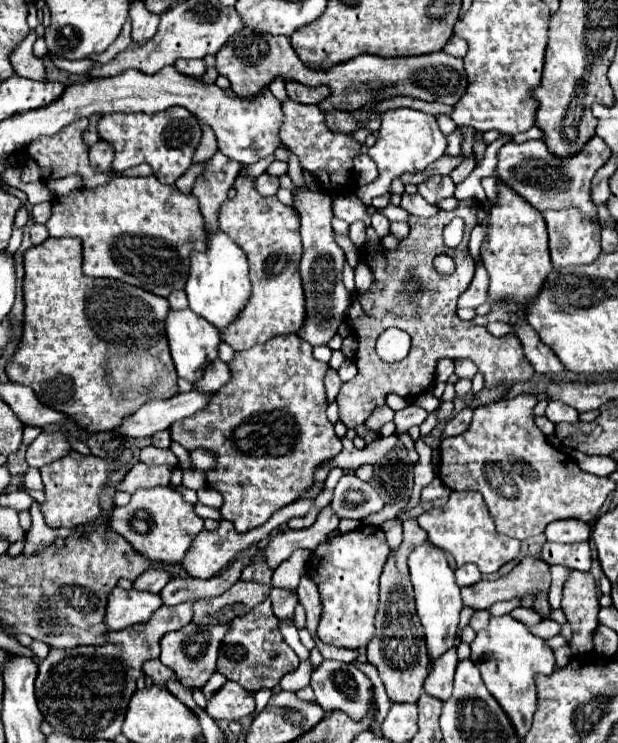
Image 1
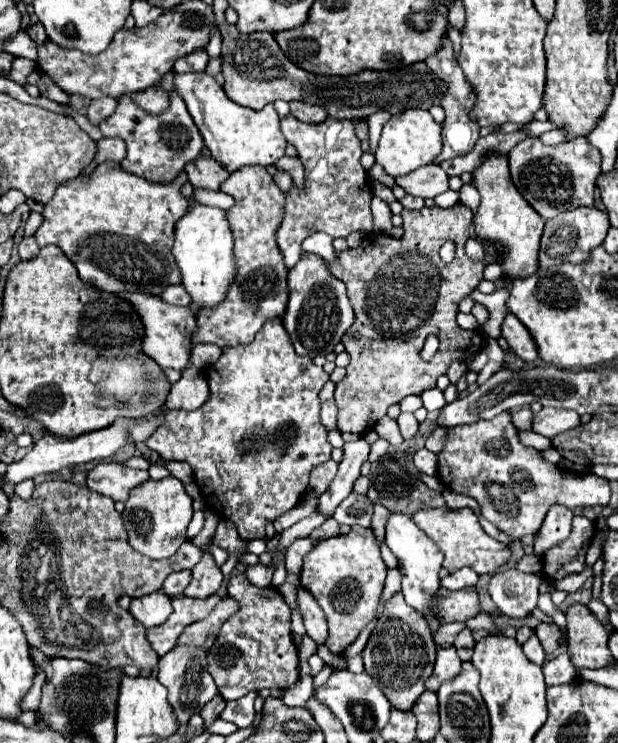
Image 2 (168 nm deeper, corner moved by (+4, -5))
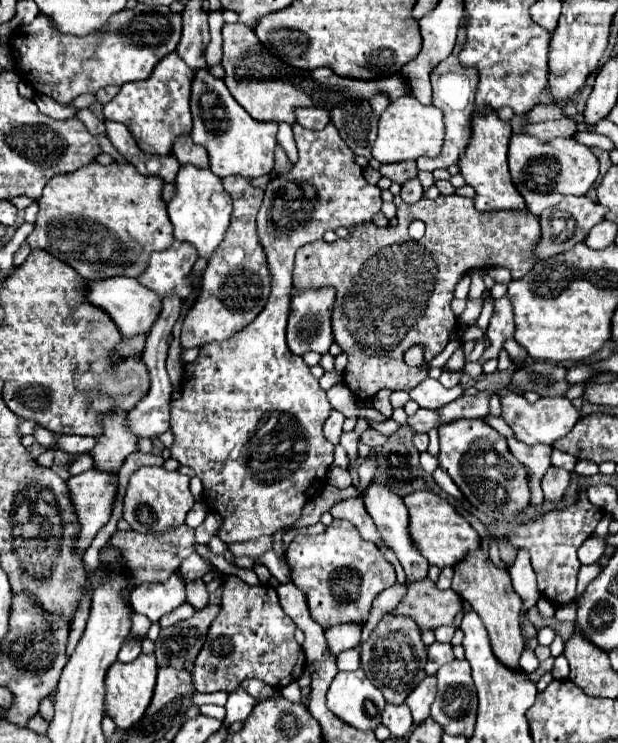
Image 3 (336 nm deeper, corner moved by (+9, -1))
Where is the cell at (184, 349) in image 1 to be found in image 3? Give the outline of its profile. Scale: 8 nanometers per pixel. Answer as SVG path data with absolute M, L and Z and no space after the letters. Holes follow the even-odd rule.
M113 277L109 281L99 281L89 285L89 301L93 301L93 305L105 309L113 321L117 323L119 331L125 337L135 337L135 335L147 335L153 327L153 323L157 321L157 317L161 315L161 299L159 295L141 285L137 279L129 279L129 277Z

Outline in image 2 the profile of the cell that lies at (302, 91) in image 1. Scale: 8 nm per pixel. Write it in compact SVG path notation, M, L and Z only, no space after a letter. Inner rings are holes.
M292 101L292 103L290 103L290 113L292 113L296 119L306 121L306 123L318 123L318 121L324 121L324 119L328 117L324 107L308 105L308 103L302 103L302 101Z

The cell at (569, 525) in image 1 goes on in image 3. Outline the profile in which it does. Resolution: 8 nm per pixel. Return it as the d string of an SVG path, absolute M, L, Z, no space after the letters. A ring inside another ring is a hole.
M549 467L549 471L545 473L545 477L541 481L545 499L551 501L551 503L559 503L563 493L565 493L565 489L569 487L569 481L571 481L571 473L569 471L559 469L559 467Z

